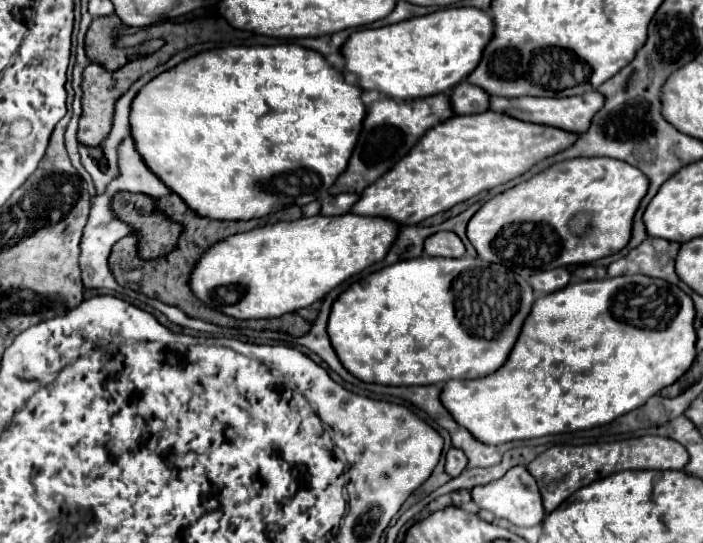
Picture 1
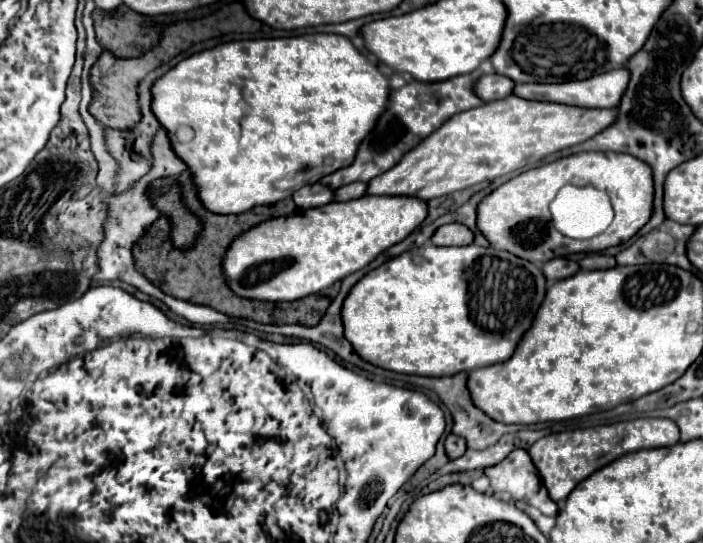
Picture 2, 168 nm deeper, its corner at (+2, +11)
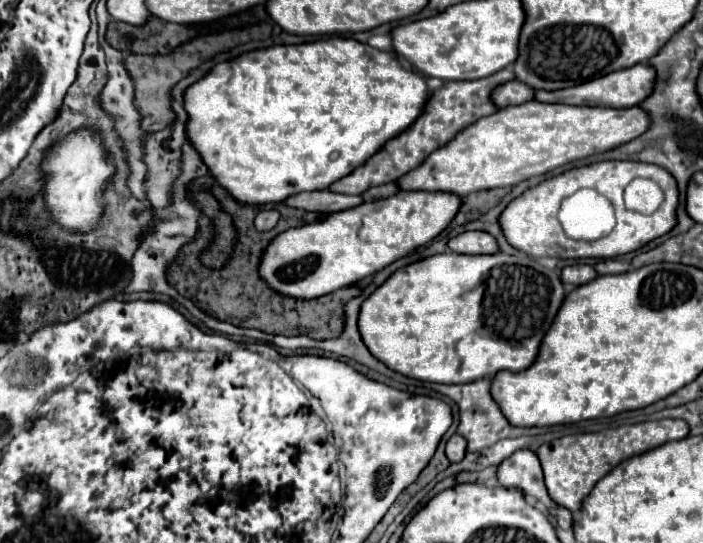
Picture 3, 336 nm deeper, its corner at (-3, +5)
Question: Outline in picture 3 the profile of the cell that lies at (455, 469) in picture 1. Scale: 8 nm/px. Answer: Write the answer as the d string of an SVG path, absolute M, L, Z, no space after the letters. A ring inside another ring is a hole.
M453 434L453 436L449 438L449 442L447 442L445 452L447 452L449 462L461 462L461 458L463 458L465 452L467 452L467 440L465 440L463 436L459 436L459 434Z

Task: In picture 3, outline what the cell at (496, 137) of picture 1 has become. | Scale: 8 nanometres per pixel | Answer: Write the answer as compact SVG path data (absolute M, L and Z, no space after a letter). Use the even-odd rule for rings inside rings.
M525 102L521 106L507 106L491 116L485 116L463 128L451 142L431 152L417 168L397 180L399 190L449 192L467 196L477 190L515 186L521 180L547 174L567 162L611 150L629 138L645 132L645 114L641 108L589 108Z

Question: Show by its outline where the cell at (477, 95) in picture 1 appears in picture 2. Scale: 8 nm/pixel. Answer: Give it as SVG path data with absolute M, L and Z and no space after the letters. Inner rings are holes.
M484 74L476 84L474 84L474 94L482 98L484 102L500 100L510 96L514 90L514 82L510 78L504 78L500 74Z

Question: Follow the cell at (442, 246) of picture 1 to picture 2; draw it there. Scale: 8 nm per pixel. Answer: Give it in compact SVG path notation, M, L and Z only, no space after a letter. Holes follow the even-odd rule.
M444 224L432 236L434 246L468 246L474 242L474 232L464 224Z

